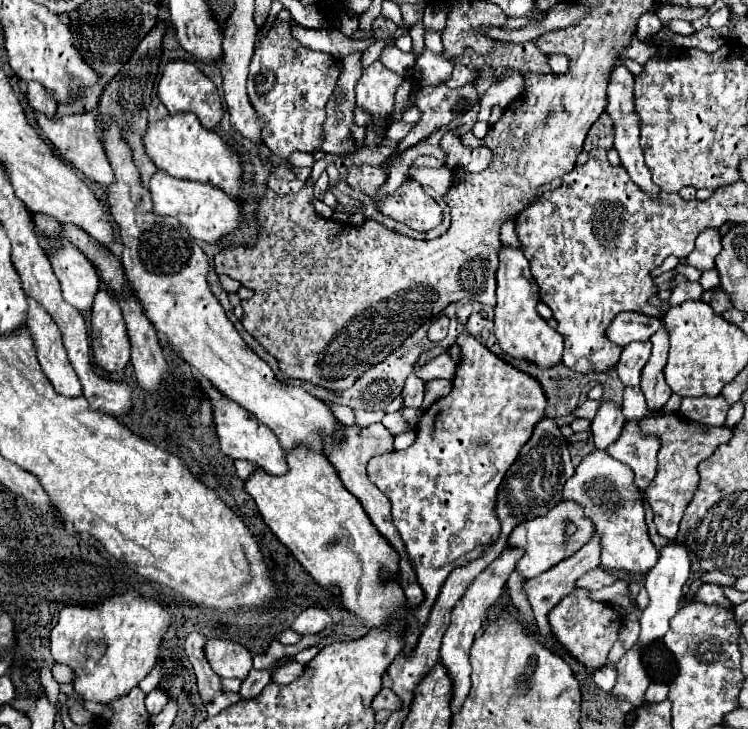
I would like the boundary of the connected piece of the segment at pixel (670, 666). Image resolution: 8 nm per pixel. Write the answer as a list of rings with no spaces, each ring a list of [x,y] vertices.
[[[662,640],[650,644],[646,650],[642,650],[642,664],[652,682],[672,684],[678,674],[672,654],[668,652],[668,648],[664,646]]]

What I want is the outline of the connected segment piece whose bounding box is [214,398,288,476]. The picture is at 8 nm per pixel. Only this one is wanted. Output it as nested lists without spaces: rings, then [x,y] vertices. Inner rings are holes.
[[[220,398],[218,402],[214,402],[214,424],[216,424],[220,448],[226,456],[230,456],[234,460],[248,460],[272,476],[282,476],[288,472],[284,450],[282,450],[276,434],[272,434],[272,430],[268,430],[268,426],[264,426],[262,422],[252,418],[248,414],[248,410],[244,410],[236,402],[232,402],[228,398]]]

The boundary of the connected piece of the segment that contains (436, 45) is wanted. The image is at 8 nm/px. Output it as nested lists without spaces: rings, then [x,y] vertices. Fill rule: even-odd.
[[[426,30],[424,35],[424,43],[426,48],[430,49],[434,53],[440,53],[440,45],[443,45],[441,40],[441,32]]]

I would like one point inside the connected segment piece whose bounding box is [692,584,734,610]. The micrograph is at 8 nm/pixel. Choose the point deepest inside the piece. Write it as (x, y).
(708, 593)

